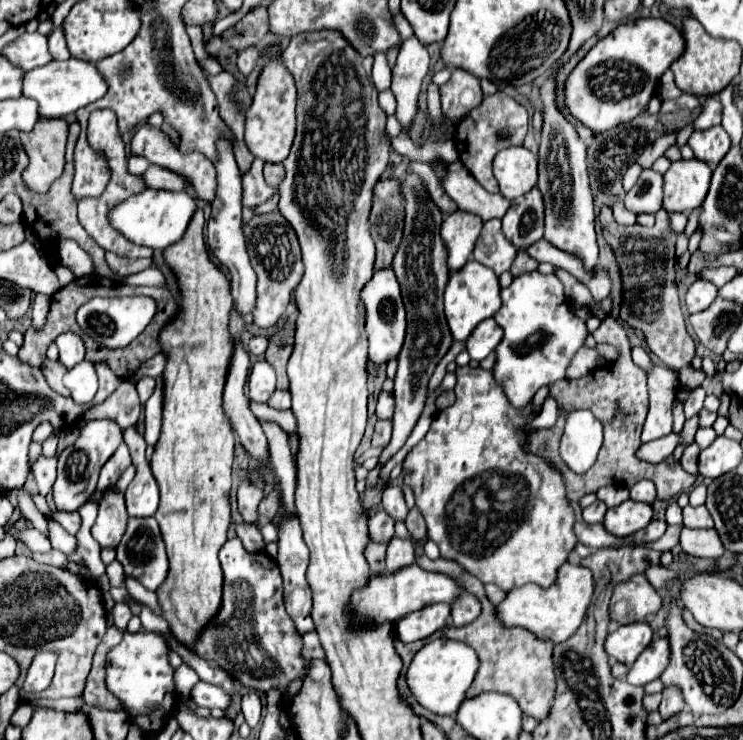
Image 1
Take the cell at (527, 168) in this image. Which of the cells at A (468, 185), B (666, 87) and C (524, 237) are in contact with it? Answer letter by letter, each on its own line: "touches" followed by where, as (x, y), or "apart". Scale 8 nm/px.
A: touches (503, 196)
B: apart
C: touches (524, 194)

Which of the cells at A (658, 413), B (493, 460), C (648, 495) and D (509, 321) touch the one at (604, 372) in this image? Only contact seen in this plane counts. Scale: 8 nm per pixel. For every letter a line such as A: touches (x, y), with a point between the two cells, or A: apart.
A: touches (648, 396)
B: touches (552, 463)
C: touches (648, 479)
D: touches (557, 382)

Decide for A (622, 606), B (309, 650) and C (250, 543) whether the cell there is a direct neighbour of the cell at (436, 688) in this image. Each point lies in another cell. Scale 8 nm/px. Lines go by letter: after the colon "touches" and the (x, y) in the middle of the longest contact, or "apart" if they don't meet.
A: apart
B: apart
C: apart

